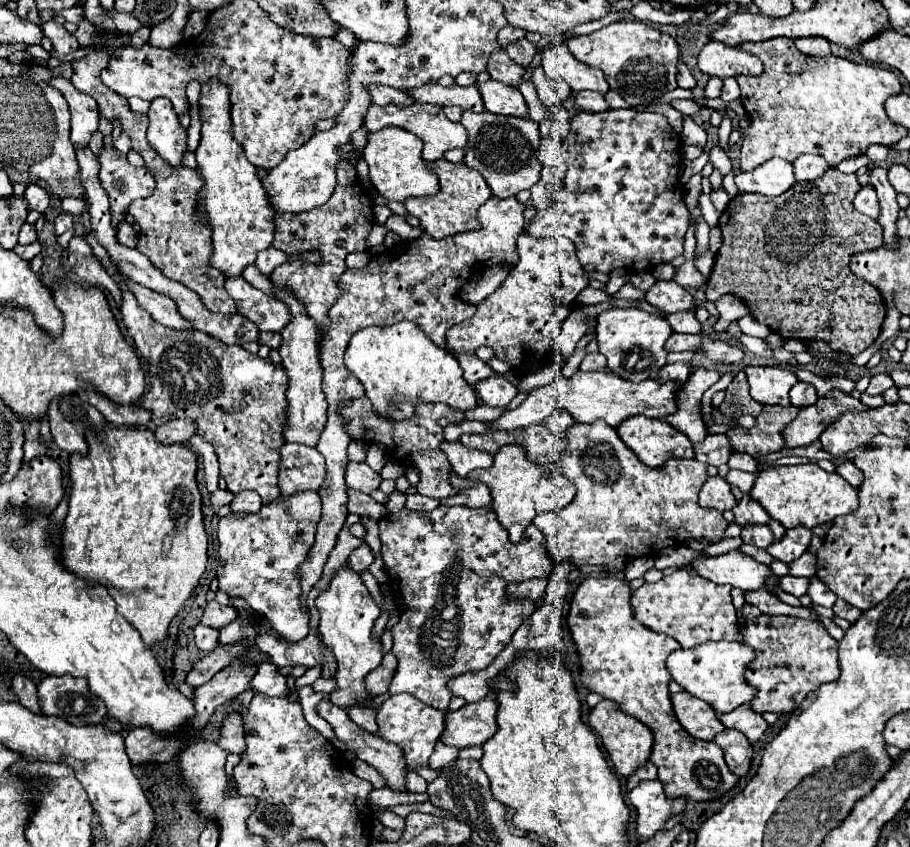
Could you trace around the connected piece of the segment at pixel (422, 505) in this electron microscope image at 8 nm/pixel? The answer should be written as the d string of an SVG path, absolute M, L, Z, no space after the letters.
M410 493L408 501L406 501L406 507L414 509L414 511L434 511L438 505L440 505L438 499L430 499L430 497L424 497L418 493Z

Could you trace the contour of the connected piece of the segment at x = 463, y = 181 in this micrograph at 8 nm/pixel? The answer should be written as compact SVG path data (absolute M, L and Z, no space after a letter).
M438 159L434 163L426 161L426 167L436 173L436 177L440 181L440 191L438 191L438 195L432 195L432 197L406 199L404 201L406 211L410 215L418 217L422 229L428 235L432 235L434 239L444 239L444 237L454 235L454 233L478 229L480 223L476 219L476 211L480 205L484 205L492 197L492 191L486 185L484 177L478 171L468 169L464 163L450 163L446 159Z

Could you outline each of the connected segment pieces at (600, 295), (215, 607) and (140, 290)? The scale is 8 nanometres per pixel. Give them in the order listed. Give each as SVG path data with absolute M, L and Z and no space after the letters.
M587 286L578 295L576 302L581 306L590 306L610 300L611 300L611 295L606 294L602 290L597 290L590 286Z
M210 601L206 605L206 611L202 615L202 625L212 627L212 629L222 629L228 623L232 623L238 617L238 611L230 605L220 605L216 601Z
M130 279L126 281L126 285L130 287L130 291L134 291L138 305L144 311L148 311L154 321L158 321L170 329L190 329L190 323L182 319L176 303L172 299L168 299L166 295L160 295L156 291L150 291L150 289L146 289L146 287L130 281Z

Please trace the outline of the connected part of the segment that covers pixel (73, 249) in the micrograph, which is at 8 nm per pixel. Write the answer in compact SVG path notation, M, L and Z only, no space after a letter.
M72 237L70 245L68 245L68 259L70 259L70 267L72 271L86 283L90 285L102 285L112 297L114 301L120 305L122 301L122 291L118 287L118 283L106 273L106 269L102 267L102 263L98 263L98 257L94 255L92 247L86 243L86 239L82 237Z

